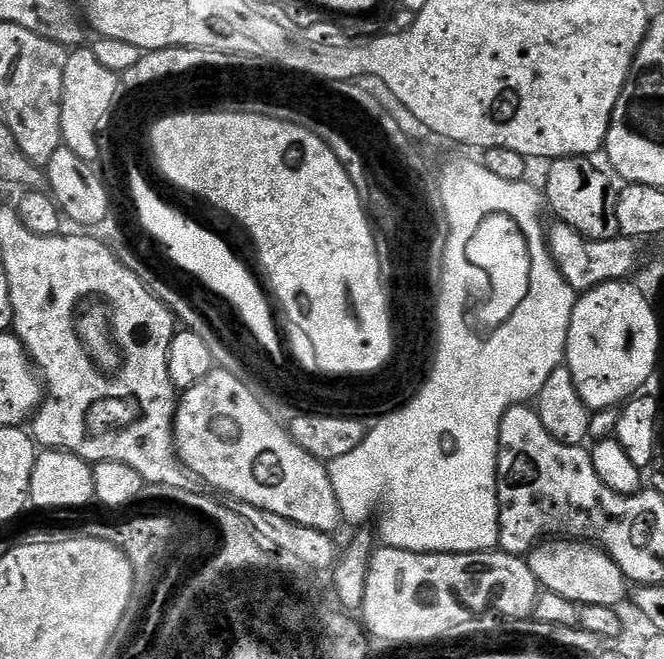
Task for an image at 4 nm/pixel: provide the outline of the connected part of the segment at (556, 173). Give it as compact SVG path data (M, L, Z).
M567 156L551 161L547 165L548 177L542 183L542 196L547 207L548 204L552 207L559 223L568 224L588 240L609 240L618 235L620 230L616 213L617 193L614 188L612 192L609 173L604 173L598 165L592 163L596 162L583 156Z

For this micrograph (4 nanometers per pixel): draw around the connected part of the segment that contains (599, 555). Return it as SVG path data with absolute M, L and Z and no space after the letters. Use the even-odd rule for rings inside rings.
M549 538L537 544L526 559L543 591L562 594L562 598L570 598L570 602L574 602L577 606L589 604L616 608L623 600L625 603L630 584L624 571L594 544ZM624 591L626 591L625 596Z

